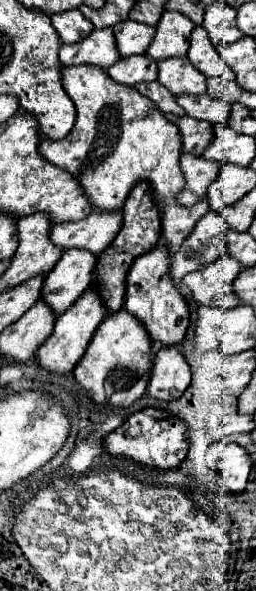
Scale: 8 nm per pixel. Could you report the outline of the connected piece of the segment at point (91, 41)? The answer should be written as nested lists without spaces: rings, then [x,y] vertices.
[[[94,28],[86,38],[74,44],[62,44],[60,48],[62,66],[72,64],[94,64],[102,70],[110,68],[120,58],[116,48],[116,38],[110,28]]]

